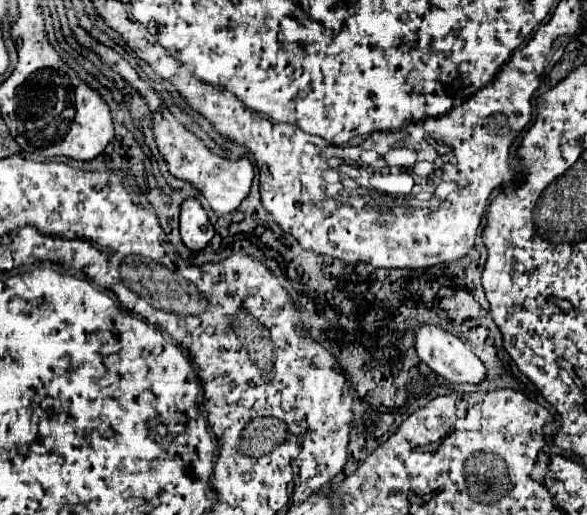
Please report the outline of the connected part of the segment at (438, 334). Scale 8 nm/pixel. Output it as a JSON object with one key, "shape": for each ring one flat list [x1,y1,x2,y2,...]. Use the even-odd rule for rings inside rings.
{"shape":[[419,324,415,332,415,346,419,358,435,370,439,376,447,378,449,382,461,382,461,384,481,384,487,378,487,368,483,362,473,354,473,350,455,334,443,330,441,326,431,326,431,324]]}

